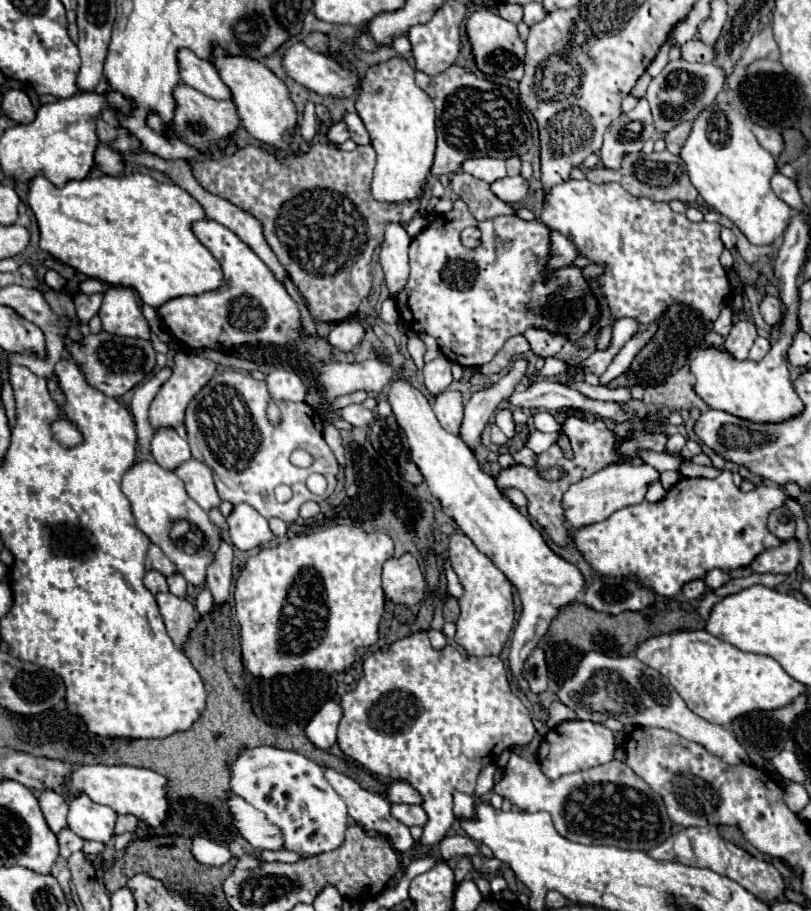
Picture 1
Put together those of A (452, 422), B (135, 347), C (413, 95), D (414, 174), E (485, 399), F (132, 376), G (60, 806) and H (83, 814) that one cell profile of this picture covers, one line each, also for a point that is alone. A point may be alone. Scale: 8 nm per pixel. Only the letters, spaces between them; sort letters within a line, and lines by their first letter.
A
B F
C D
E
G
H

